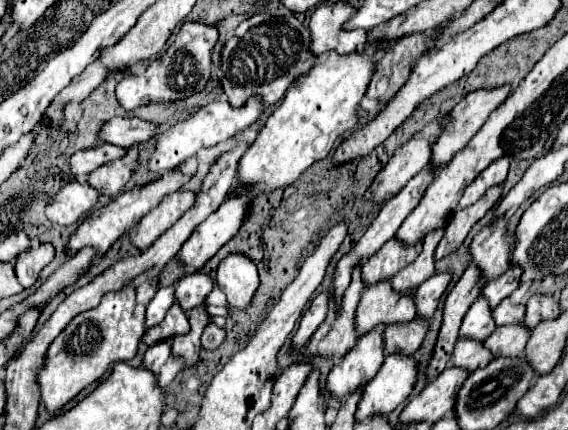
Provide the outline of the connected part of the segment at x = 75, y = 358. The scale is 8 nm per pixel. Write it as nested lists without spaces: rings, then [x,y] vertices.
[[[128,285],[116,293],[108,293],[98,307],[76,315],[64,327],[64,331],[48,347],[44,365],[38,369],[36,377],[42,405],[48,413],[58,413],[82,389],[100,381],[114,363],[130,361],[136,355],[138,343],[146,331],[144,311],[146,305],[136,301],[136,291]]]

